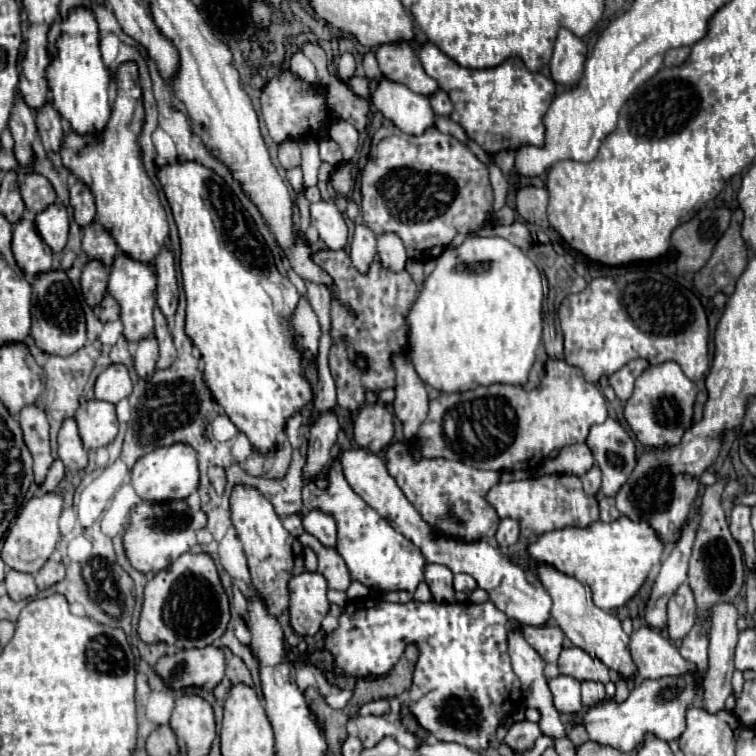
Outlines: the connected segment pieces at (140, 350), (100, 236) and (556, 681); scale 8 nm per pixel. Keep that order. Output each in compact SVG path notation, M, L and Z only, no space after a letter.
M148 336L146 340L140 340L134 354L134 368L140 378L148 378L156 370L158 360L158 342L154 336Z
M92 220L82 232L84 232L82 250L90 258L96 258L96 260L104 262L106 266L110 266L112 260L118 254L118 244L114 242L112 234L100 222L96 222L96 220Z
M558 676L548 682L552 696L554 696L554 706L562 714L578 714L582 710L580 702L580 682L574 680L572 676Z

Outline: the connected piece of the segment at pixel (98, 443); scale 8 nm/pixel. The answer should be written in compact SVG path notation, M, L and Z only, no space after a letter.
M84 400L80 408L76 410L76 424L80 430L80 436L84 440L84 446L88 450L102 448L110 444L116 438L118 432L118 418L114 404L104 400Z

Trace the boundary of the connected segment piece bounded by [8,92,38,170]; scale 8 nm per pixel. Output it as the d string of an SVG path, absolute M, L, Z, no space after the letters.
M16 92L16 100L14 100L14 108L10 112L10 122L8 122L8 128L16 140L16 146L14 146L14 154L20 162L20 166L28 168L32 166L32 158L34 158L34 152L32 152L32 140L36 138L38 130L36 130L36 122L34 122L34 110L32 108L26 108L26 104L22 104L22 96L18 96Z

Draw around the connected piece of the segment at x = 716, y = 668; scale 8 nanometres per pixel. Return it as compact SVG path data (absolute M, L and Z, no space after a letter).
M730 602L714 606L712 622L710 622L710 648L708 648L708 672L704 676L704 698L702 708L708 712L718 712L724 708L724 700L732 694L730 678L734 672L734 648L738 642L738 628L736 628L738 612L736 606Z

